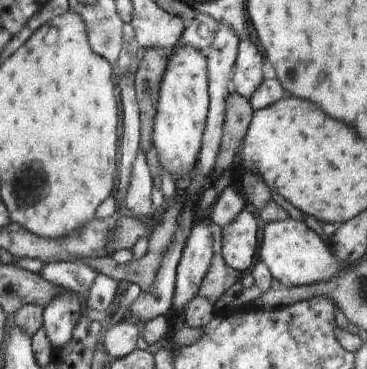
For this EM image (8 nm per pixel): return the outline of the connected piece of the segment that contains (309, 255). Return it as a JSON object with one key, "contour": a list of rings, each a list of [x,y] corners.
{"contour":[[[289,216],[284,221],[266,222],[263,236],[259,259],[266,264],[271,276],[280,281],[284,287],[327,282],[348,268],[338,261],[333,250],[328,249],[326,243],[312,229],[304,225],[304,221]]]}

